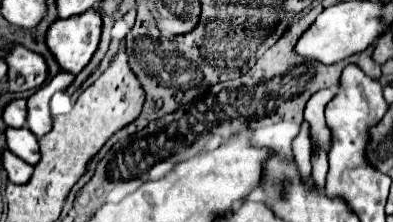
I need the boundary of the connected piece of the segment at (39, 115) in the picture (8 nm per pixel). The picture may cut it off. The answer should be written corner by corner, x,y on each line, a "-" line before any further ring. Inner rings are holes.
58,73
54,79
46,81
42,87
34,91
34,95
28,97
28,129
40,139
52,129
52,115
50,115
50,97
56,91
64,91
72,85
74,75
72,73

